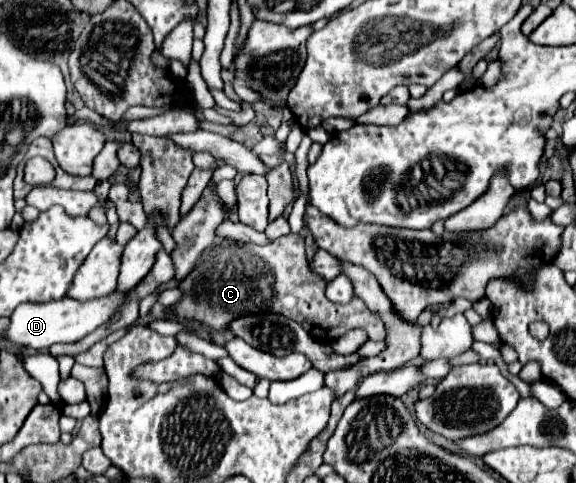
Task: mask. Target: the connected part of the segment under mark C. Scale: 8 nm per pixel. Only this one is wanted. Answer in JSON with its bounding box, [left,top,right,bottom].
[172,235,384,341]

